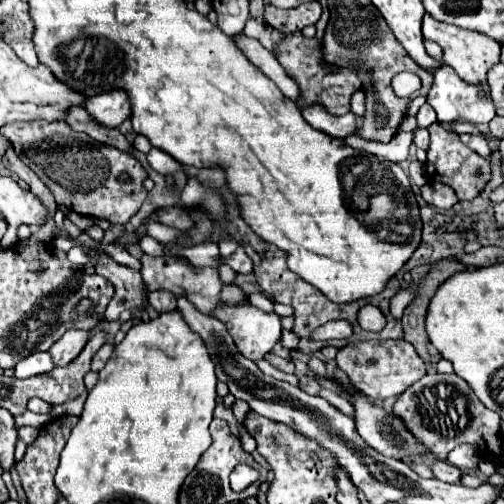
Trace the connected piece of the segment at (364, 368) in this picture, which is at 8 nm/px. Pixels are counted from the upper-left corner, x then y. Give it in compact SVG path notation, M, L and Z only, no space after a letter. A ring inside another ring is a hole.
M405 339L383 341L383 347L375 347L375 341L357 341L339 349L337 367L349 377L349 381L371 399L387 399L403 393L409 385L425 375L425 361L417 355L415 347ZM363 355L371 355L371 361L363 361Z

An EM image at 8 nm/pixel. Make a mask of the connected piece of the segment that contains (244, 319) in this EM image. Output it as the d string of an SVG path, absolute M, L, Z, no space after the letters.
M251 303L221 307L215 311L215 317L225 323L239 353L249 361L261 361L281 339L279 317L263 313Z

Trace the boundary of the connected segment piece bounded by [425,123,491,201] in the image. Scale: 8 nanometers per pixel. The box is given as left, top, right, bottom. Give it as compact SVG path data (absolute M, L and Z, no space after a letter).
M433 123L427 129L429 129L429 135L431 135L431 143L429 143L429 149L427 149L427 163L425 163L427 177L431 181L439 181L439 183L453 187L453 191L457 193L457 197L461 201L475 199L483 191L485 183L491 177L489 163L483 157L477 157L469 147L465 147L457 133L443 129L441 123Z

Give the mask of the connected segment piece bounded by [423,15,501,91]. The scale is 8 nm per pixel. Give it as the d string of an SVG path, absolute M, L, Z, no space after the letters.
M431 15L423 17L423 37L427 41L435 41L435 43L439 43L443 47L443 59L445 59L445 63L449 67L453 67L463 81L483 83L485 91L487 91L485 71L489 67L493 67L493 63L499 63L499 53L501 53L501 45L493 37L483 35L479 31L471 31L471 29L461 29L457 25L441 23L441 21L433 19Z

